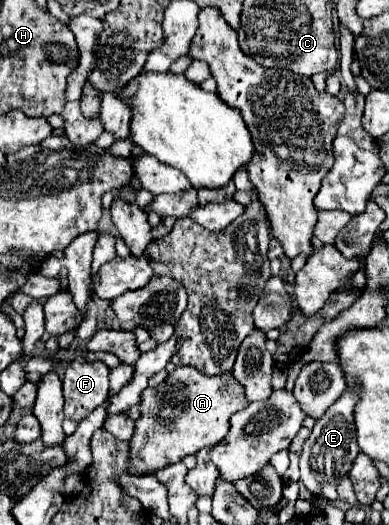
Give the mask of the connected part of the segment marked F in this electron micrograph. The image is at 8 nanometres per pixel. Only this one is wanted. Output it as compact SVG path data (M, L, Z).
M79 355L69 363L63 375L65 417L83 421L97 405L103 405L109 393L109 367L103 361L89 361Z

